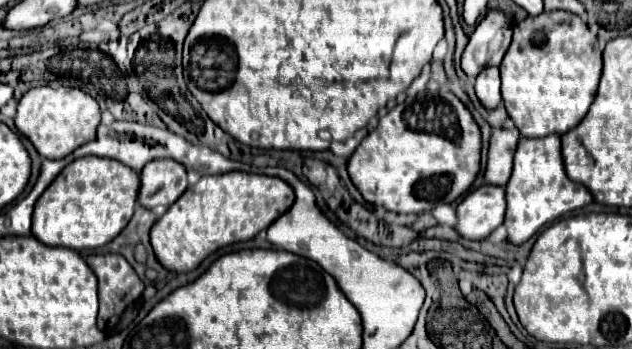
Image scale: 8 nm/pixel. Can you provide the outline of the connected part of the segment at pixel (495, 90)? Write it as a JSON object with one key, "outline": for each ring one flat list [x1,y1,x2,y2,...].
{"outline":[[485,68,475,82,475,94,479,102,487,110,495,110,501,104,501,78,499,78,499,68]]}

